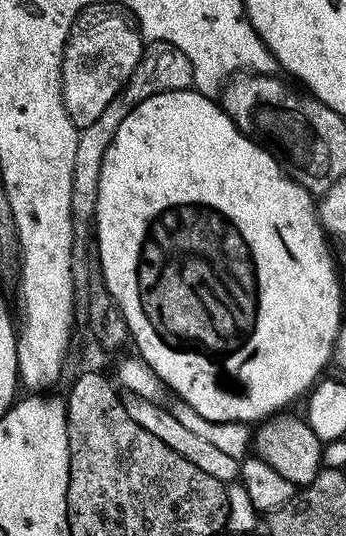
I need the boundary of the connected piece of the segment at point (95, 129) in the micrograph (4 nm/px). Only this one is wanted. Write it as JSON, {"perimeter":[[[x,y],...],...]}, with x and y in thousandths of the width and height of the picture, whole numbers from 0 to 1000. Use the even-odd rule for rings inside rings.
{"perimeter":[[[425,78],[410,90],[410,104],[393,129],[382,129],[382,144],[370,144],[350,174],[324,181],[312,203],[301,203],[301,211],[289,211],[289,218],[277,218],[266,233],[228,243],[220,263],[220,308],[301,308],[301,285],[324,256],[335,256],[347,226],[358,226],[358,218],[370,218],[370,211],[384,200],[405,196],[405,188],[428,188],[428,181],[451,181],[488,170],[546,170],[558,162],[555,114],[543,114],[543,106],[532,106],[532,99],[509,91],[509,84]]]}

